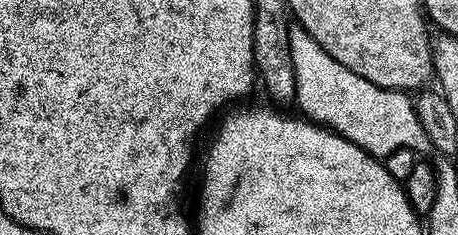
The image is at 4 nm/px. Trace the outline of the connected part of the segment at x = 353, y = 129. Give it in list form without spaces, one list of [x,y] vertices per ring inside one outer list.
[[[298,23],[290,27],[291,60],[295,67],[295,105],[308,120],[346,137],[365,153],[384,159],[400,148],[421,151],[430,148],[417,119],[415,101],[408,92],[384,89],[368,82],[331,57]]]

